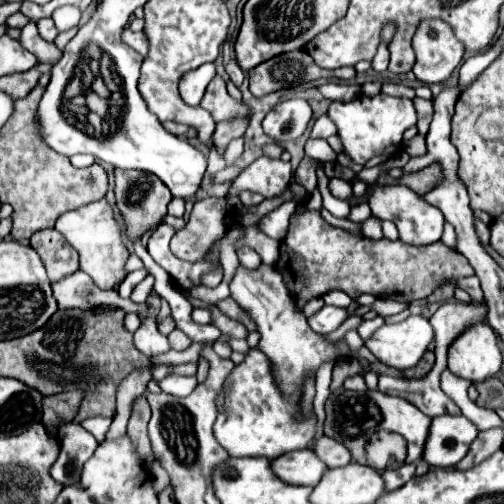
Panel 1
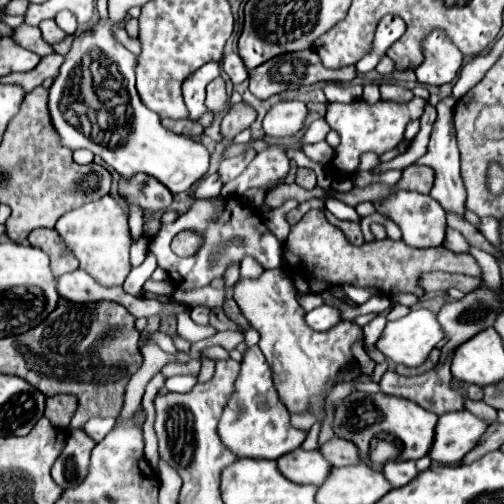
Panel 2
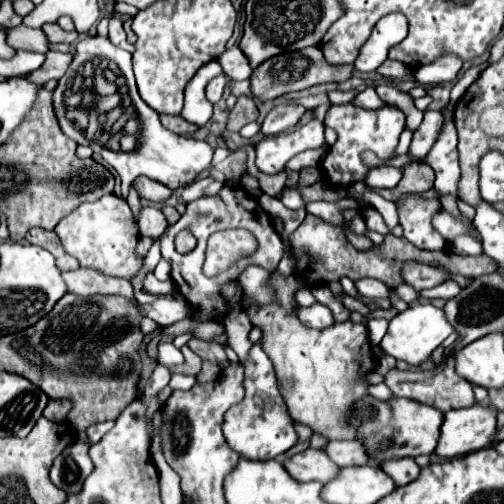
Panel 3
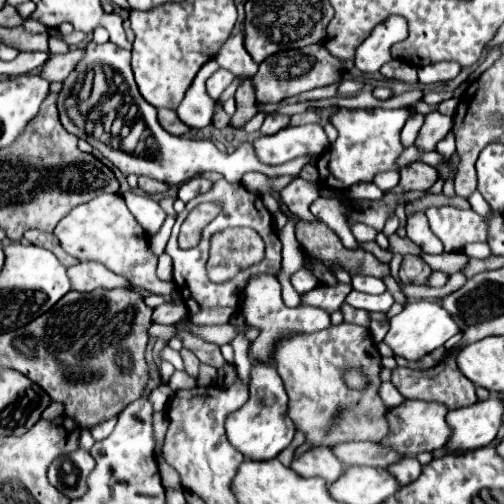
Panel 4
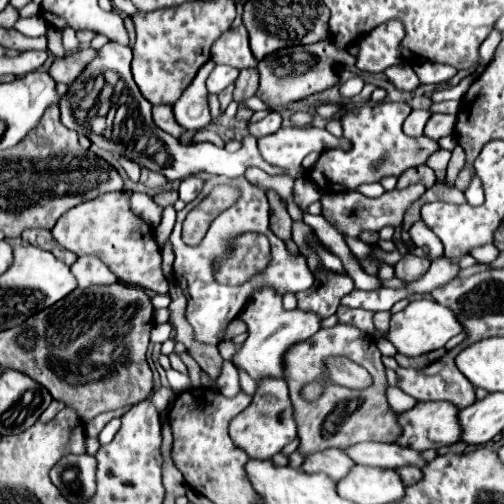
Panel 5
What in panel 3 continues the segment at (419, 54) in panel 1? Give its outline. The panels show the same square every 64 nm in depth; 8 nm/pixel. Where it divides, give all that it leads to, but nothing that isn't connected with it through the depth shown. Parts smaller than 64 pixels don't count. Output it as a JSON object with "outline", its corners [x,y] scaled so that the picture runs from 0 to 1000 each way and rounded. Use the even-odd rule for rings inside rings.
{"outline":[[[883,107],[873,119],[861,119],[857,127],[829,135],[821,151],[837,171],[861,171],[861,167],[903,159],[917,131],[919,121],[909,111]]]}

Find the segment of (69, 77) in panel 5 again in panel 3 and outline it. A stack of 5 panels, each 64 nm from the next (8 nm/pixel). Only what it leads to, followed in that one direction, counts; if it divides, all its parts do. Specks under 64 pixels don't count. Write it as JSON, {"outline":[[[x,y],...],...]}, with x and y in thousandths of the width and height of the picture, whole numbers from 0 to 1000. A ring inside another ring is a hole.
{"outline":[[[95,103],[91,123],[71,143],[56,147],[56,155],[71,159],[71,167],[91,167],[95,159],[119,159],[131,147],[143,119],[147,119],[147,103],[131,103],[131,107]]]}

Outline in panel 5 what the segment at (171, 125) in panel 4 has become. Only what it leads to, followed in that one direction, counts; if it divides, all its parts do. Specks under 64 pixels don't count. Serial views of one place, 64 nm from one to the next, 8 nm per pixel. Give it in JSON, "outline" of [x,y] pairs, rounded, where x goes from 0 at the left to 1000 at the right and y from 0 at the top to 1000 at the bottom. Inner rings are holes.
{"outline":[[[313,206],[313,210],[302,210],[302,230],[306,230],[306,246],[313,254],[321,254],[325,262],[341,266],[345,274],[357,274],[357,266],[365,262],[349,238],[345,238],[345,226],[341,226],[341,210],[333,206]]]}

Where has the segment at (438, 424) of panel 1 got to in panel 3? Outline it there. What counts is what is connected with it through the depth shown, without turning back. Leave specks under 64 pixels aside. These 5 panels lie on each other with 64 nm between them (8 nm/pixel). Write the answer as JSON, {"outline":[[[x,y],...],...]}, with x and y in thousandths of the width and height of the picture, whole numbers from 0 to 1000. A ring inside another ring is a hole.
{"outline":[[[940,802],[881,821],[877,865],[865,901],[905,909],[964,889],[984,861],[984,813],[972,802]]]}

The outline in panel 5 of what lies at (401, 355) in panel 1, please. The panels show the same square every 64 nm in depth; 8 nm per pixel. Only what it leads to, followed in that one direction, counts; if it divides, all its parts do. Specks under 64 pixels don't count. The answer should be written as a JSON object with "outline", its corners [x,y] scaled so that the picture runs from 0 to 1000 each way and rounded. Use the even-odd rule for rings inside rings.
{"outline":[[[837,591],[837,595],[817,595],[798,619],[782,623],[774,635],[774,659],[770,659],[770,675],[786,687],[786,694],[802,706],[833,706],[869,690],[881,690],[885,679],[913,663],[921,651],[909,639],[909,631],[901,627],[901,619],[881,607],[869,603],[857,591]]]}

